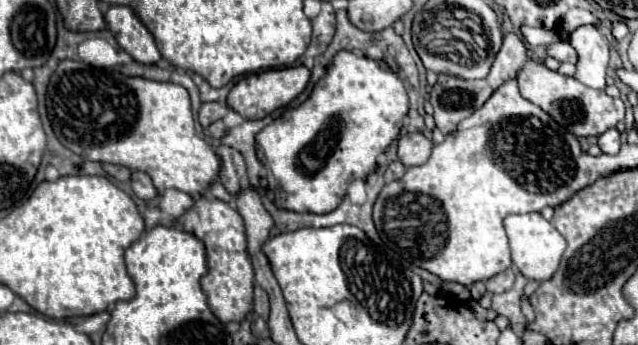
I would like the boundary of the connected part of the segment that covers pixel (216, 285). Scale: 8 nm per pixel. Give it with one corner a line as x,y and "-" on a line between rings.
198,199
192,209
188,209
176,223
194,233
206,245
208,255
208,273
202,277
202,289
208,297
212,313
226,325
230,321
242,321
254,305
254,267
246,251
246,229
242,215
232,203
226,201
208,201

